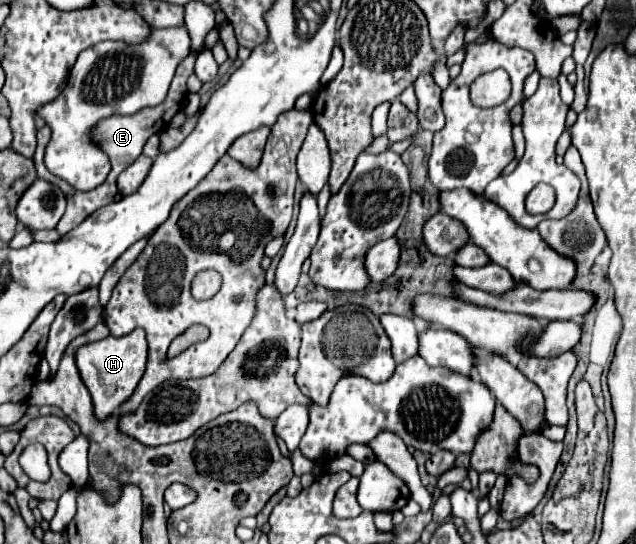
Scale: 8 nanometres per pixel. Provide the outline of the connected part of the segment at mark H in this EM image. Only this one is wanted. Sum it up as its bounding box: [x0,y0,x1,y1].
[77,329,147,421]

